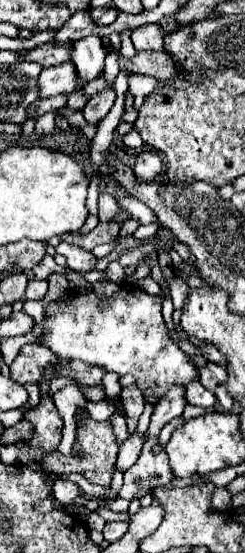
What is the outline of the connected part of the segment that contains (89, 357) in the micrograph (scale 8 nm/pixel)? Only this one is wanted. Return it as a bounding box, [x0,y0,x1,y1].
[40,284,198,402]

